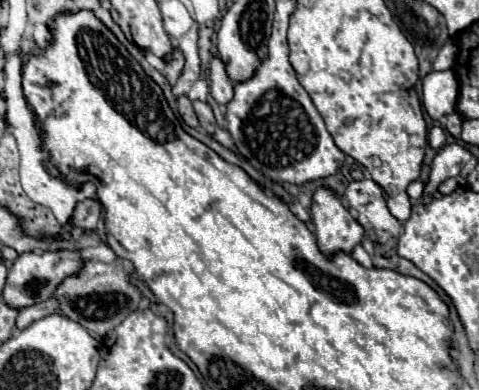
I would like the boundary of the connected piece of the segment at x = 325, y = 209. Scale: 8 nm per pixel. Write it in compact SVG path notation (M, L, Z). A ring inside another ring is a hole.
M319 188L315 192L311 218L315 224L317 244L329 260L337 252L351 254L351 250L363 240L361 224L349 214L349 210L329 188Z

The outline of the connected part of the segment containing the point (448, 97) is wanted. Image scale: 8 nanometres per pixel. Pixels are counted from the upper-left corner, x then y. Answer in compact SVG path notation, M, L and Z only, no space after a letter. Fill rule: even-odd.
M431 70L421 78L421 88L423 106L433 120L441 120L441 116L451 114L457 108L459 82L453 70Z

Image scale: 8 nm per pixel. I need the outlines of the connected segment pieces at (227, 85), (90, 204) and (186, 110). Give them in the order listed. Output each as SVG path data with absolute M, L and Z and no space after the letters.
M213 56L211 66L209 66L209 78L211 78L211 94L217 100L217 104L227 104L229 98L233 98L233 82L229 80L225 72L225 64L221 58Z
M85 198L83 202L77 202L73 224L81 230L95 230L101 220L101 204L97 198Z
M179 96L179 98L177 98L177 106L179 106L179 114L181 114L181 118L185 120L185 124L189 124L191 128L197 128L199 122L197 122L197 116L195 116L195 112L193 112L191 100L189 100L187 96Z

